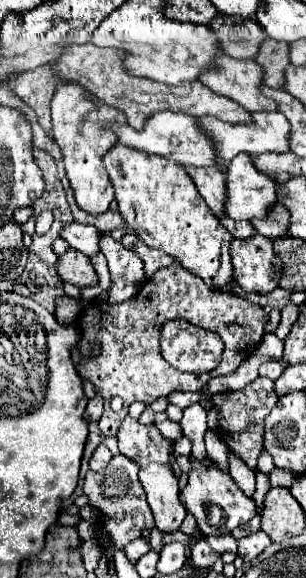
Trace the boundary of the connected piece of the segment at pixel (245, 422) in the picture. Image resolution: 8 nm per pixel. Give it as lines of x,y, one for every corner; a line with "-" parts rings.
258,377
258,389
256,385
248,385
238,391
226,391
212,395
210,401
218,409
218,421
220,421
220,439
228,445
230,453
244,461
250,469
256,469
258,457
262,453
262,435
264,435
264,419
272,411
272,407
278,401
278,395
272,389
272,381
268,377

